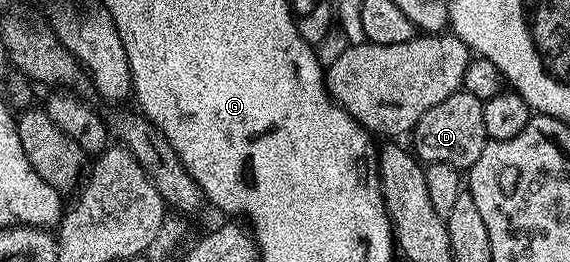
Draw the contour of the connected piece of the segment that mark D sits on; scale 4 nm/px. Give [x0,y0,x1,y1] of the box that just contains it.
[411,90,487,172]

